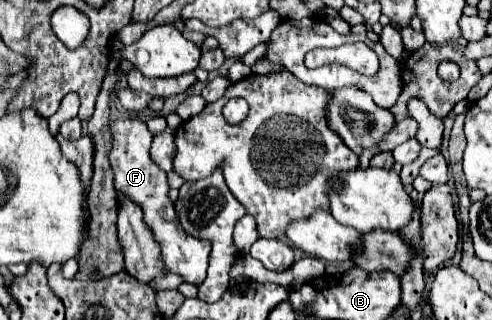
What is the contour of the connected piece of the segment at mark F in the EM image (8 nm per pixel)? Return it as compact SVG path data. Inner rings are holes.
M138 118L116 120L110 124L110 132L112 132L112 148L108 152L108 160L110 160L110 168L114 172L116 196L130 198L134 204L138 204L142 208L144 222L152 230L154 240L160 244L160 260L164 264L164 270L172 272L172 274L180 274L184 282L200 286L206 278L210 242L192 238L180 226L178 216L174 212L174 204L168 198L170 188L166 182L166 172L156 168L156 162L150 158L152 134L146 128L146 122L142 122Z

